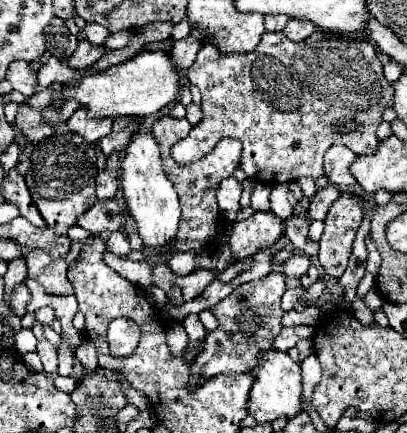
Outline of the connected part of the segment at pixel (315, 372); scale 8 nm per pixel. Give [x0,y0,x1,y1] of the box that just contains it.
[301,354,321,402]

